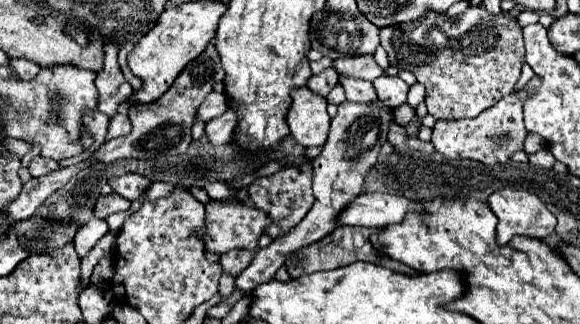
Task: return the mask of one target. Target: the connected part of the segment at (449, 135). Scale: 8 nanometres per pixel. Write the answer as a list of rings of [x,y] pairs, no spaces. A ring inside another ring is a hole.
[[[526,89],[520,93],[510,93],[500,99],[492,109],[486,109],[474,119],[458,119],[458,121],[436,121],[432,129],[430,143],[438,153],[448,159],[474,159],[486,165],[506,163],[512,153],[522,151],[524,139],[528,135],[522,117],[522,105],[526,99]]]

